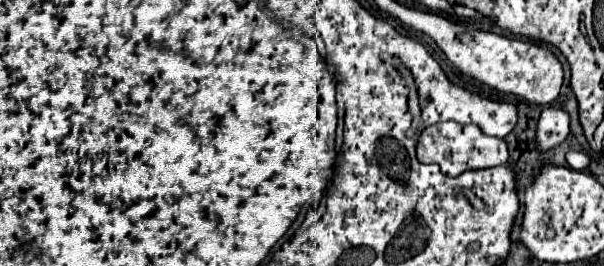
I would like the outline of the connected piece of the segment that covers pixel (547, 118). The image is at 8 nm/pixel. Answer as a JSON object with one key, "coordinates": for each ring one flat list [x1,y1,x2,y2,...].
{"coordinates":[[546,108,538,120,538,132,536,132,536,148,538,152,546,154,554,146,562,144,570,132,568,128,570,120,564,110]]}

